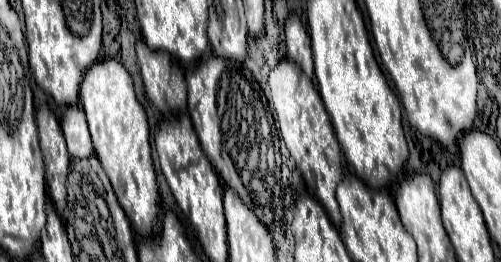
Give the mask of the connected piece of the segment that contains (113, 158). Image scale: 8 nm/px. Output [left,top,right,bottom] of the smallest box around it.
[80,59,160,237]

